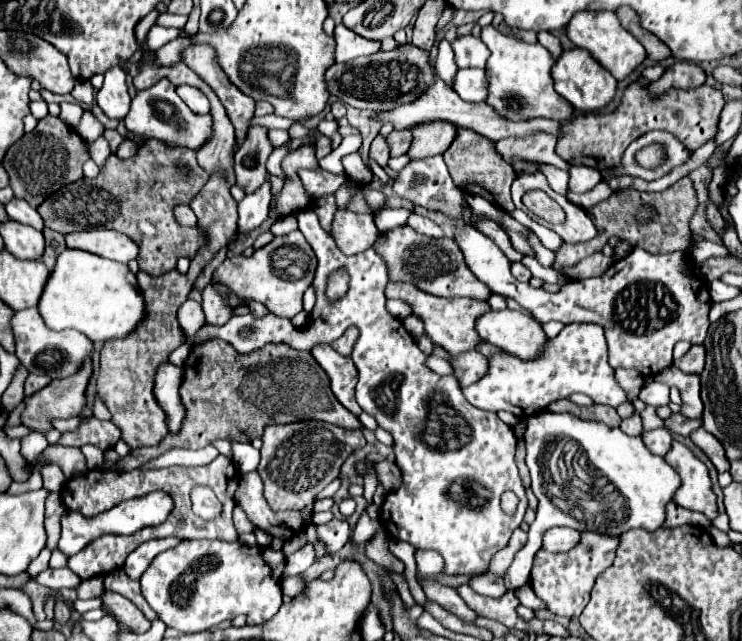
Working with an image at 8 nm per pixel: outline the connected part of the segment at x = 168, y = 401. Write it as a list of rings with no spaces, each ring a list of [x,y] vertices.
[[[162,364],[156,372],[156,384],[154,384],[154,394],[158,402],[162,402],[162,408],[168,416],[168,426],[170,432],[178,432],[180,422],[184,418],[184,406],[180,402],[178,388],[182,384],[182,370],[174,364]]]

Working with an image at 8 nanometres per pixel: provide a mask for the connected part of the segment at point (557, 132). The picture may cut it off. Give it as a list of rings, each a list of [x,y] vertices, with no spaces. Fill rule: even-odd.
[[[436,76],[436,84],[434,88],[428,88],[424,92],[424,96],[420,96],[418,100],[410,102],[410,104],[402,104],[402,106],[396,106],[394,110],[386,110],[386,112],[376,112],[372,116],[374,120],[382,122],[382,124],[392,124],[394,130],[410,130],[414,126],[420,126],[420,124],[428,124],[428,122],[438,122],[438,120],[446,120],[450,122],[452,126],[456,128],[468,128],[468,130],[474,130],[476,134],[480,136],[486,136],[490,138],[492,142],[498,142],[502,138],[526,138],[526,136],[532,136],[532,134],[538,134],[538,132],[544,132],[544,134],[552,134],[556,138],[562,136],[562,124],[558,120],[550,120],[550,118],[530,118],[530,120],[508,120],[504,116],[500,116],[492,106],[488,104],[466,104],[452,88],[448,88],[438,76]]]

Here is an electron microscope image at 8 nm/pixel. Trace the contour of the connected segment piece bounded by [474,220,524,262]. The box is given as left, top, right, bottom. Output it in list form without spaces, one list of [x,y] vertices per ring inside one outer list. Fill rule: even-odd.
[[[478,220],[478,222],[474,222],[474,226],[476,226],[482,234],[486,234],[506,256],[510,256],[510,262],[520,262],[520,260],[524,258],[524,254],[518,252],[518,250],[512,246],[508,234],[506,234],[498,224],[494,224],[494,222],[490,222],[490,220]]]

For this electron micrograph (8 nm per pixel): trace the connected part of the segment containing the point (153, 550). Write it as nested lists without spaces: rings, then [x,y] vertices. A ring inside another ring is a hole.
[[[156,538],[150,542],[140,544],[124,562],[124,572],[130,576],[130,580],[140,580],[140,576],[144,574],[144,570],[148,568],[148,564],[154,560],[154,556],[166,548],[172,548],[174,544],[178,544],[178,538]]]

